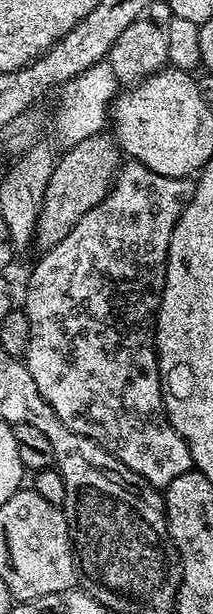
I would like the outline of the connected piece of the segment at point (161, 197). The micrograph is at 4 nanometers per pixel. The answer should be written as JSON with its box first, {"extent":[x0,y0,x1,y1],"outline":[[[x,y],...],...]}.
{"extent":[25,162,195,486],"outline":[[[127,162],[120,167],[109,194],[93,210],[61,238],[61,242],[53,245],[49,251],[42,253],[31,272],[31,281],[27,284],[27,305],[25,311],[29,318],[31,337],[27,347],[25,363],[29,374],[33,374],[33,382],[37,382],[37,390],[41,390],[41,398],[53,406],[57,418],[68,421],[71,429],[93,442],[97,442],[109,454],[113,454],[123,463],[124,468],[133,470],[138,476],[156,486],[165,486],[173,482],[173,478],[181,478],[181,474],[192,471],[191,451],[189,446],[177,434],[177,430],[169,422],[167,408],[163,405],[163,383],[159,377],[159,357],[155,355],[155,318],[159,311],[159,301],[163,295],[165,278],[167,277],[167,251],[171,241],[171,232],[177,226],[179,215],[185,210],[187,203],[195,193],[195,180],[186,176],[166,176],[149,170],[138,162]]]}

